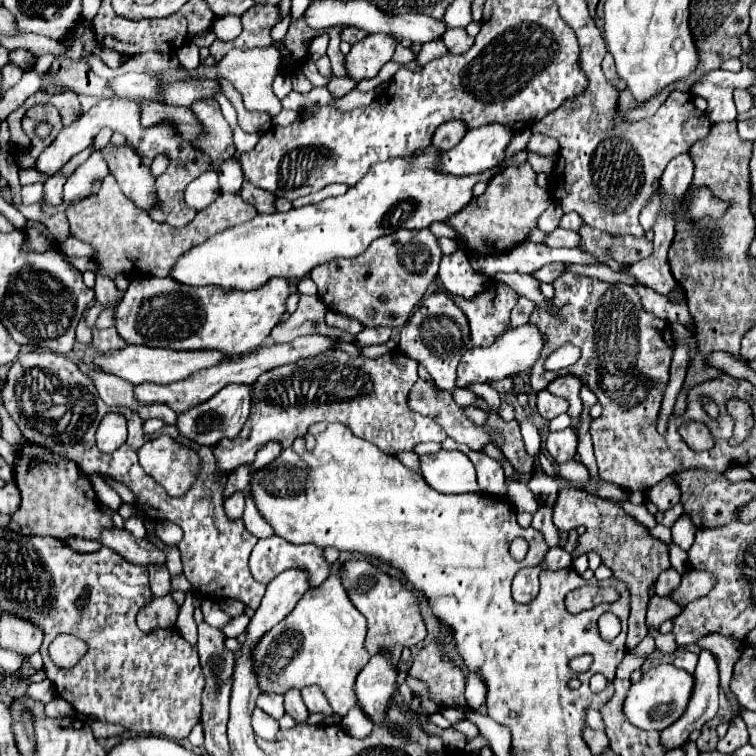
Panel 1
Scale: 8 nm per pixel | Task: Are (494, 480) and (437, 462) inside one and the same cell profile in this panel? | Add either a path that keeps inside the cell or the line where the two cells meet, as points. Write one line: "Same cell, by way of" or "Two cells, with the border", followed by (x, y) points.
Two cells, with the border (442, 449), (445, 449), (445, 451), (462, 451), (462, 453), (470, 458), (470, 461), (472, 461), (476, 468), (477, 482), (481, 492)

